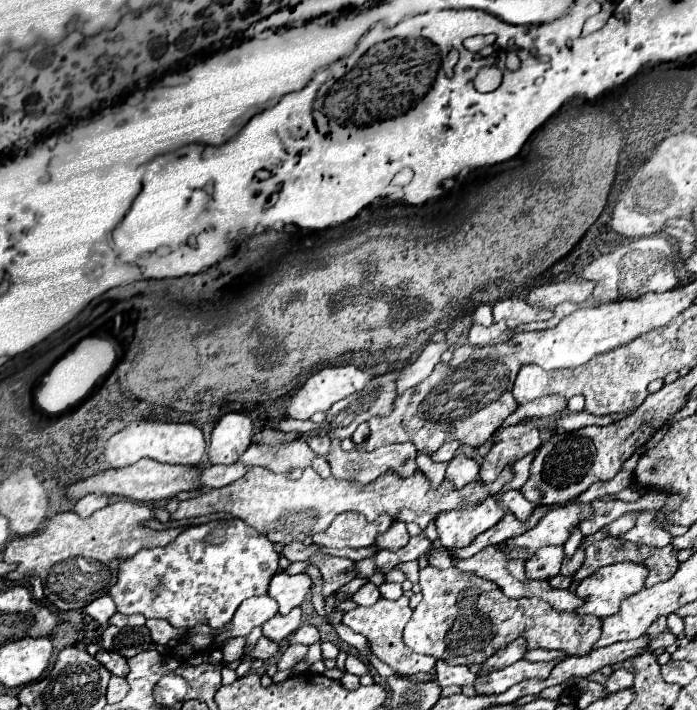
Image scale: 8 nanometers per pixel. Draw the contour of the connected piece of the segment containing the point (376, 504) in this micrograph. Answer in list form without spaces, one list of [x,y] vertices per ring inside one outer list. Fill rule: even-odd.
[[[255,467],[227,487],[211,489],[199,493],[195,499],[181,501],[171,519],[187,519],[187,517],[225,511],[231,513],[233,517],[239,517],[241,521],[247,521],[247,525],[255,527],[273,543],[303,541],[305,537],[323,533],[331,525],[331,521],[345,511],[361,513],[369,523],[373,523],[379,515],[385,513],[393,521],[415,521],[419,527],[427,527],[427,523],[433,521],[441,511],[457,509],[463,503],[479,503],[485,497],[495,495],[509,479],[511,479],[511,469],[507,469],[489,487],[483,483],[471,483],[465,489],[455,491],[447,481],[443,481],[437,489],[431,489],[427,477],[421,475],[419,471],[407,479],[399,477],[393,471],[387,471],[367,485],[357,485],[349,481],[337,481],[333,477],[321,479],[313,467],[305,467],[299,479],[291,479],[287,473],[273,473],[265,467]]]

